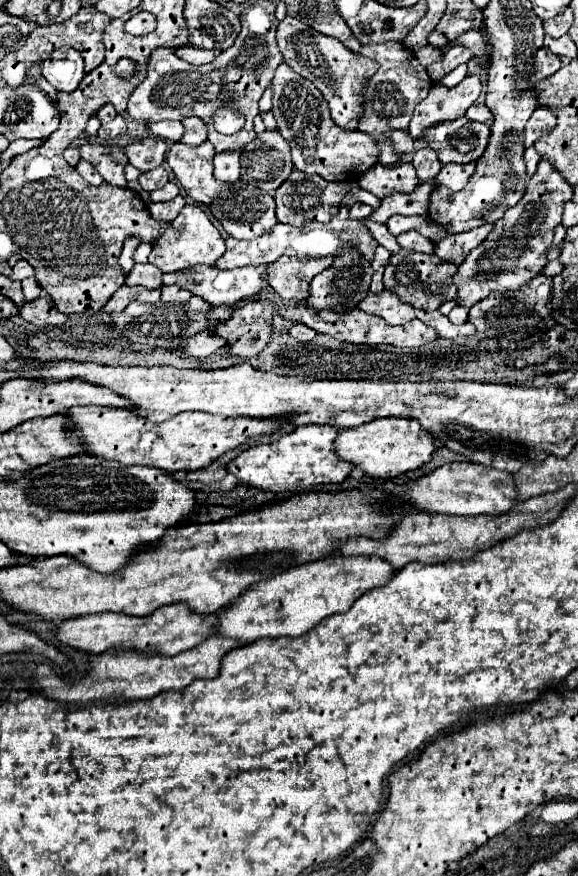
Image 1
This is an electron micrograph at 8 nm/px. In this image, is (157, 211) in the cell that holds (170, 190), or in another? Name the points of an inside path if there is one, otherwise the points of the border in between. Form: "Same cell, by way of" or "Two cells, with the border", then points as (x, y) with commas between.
Two cells, with the border (151, 203), (171, 201), (171, 199), (174, 199), (177, 195), (180, 194)

